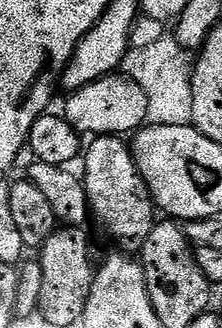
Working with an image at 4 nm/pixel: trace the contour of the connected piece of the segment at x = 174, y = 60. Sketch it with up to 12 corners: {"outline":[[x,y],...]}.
{"outline":[[176,36],[120,66],[145,90],[147,122],[188,126],[192,59]]}

